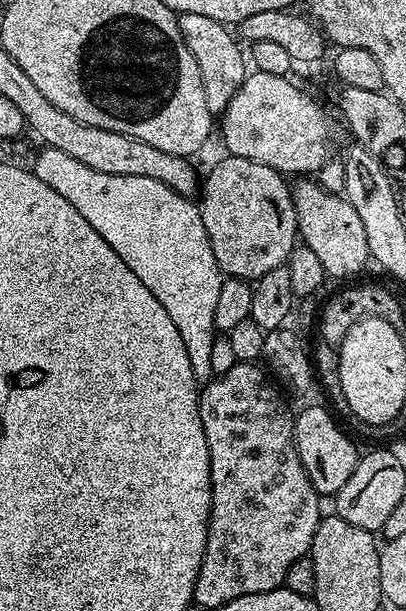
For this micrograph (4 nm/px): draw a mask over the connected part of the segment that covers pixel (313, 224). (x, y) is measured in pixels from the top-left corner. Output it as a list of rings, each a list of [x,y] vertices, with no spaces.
[[[301,180],[298,186],[292,187],[293,207],[297,217],[297,232],[300,241],[315,256],[319,256],[319,264],[326,275],[333,278],[349,280],[365,265],[370,265],[367,232],[363,228],[363,220],[359,220],[359,212],[340,194],[332,194],[322,188],[315,180]]]

